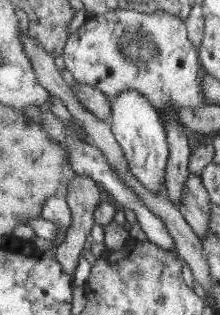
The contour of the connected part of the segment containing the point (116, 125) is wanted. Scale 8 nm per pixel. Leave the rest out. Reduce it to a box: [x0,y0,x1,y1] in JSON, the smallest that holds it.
[109,89,170,195]

